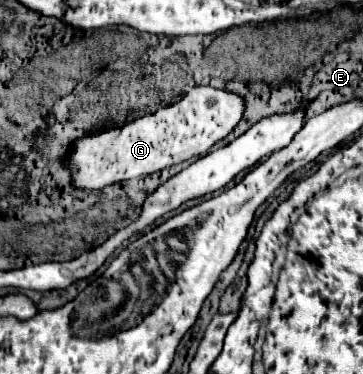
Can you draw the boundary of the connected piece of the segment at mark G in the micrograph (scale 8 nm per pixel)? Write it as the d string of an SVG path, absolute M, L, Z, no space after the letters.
M194 86L188 94L184 94L178 102L160 108L154 114L146 114L142 118L132 120L132 124L126 124L122 128L112 128L110 138L76 138L68 152L60 156L60 164L72 172L72 186L80 190L102 190L116 182L134 180L138 176L160 172L168 166L176 166L186 162L188 158L206 154L216 142L224 140L244 118L246 100L236 94L214 86Z

